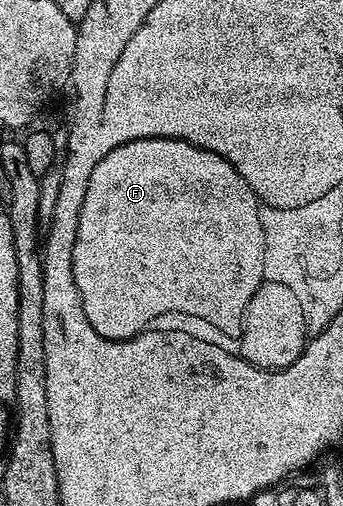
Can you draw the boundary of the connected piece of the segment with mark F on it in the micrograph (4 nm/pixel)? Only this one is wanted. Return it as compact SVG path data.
M140 138L115 147L103 157L103 160L99 161L95 172L91 175L87 196L84 197L79 224L75 232L75 252L73 253L75 284L81 294L83 312L91 328L95 328L99 336L121 342L124 338L133 338L141 331L150 329L156 323L153 321L163 317L164 314L190 314L193 318L202 318L203 321L210 322L219 333L226 334L232 340L241 337L241 327L244 324L248 302L262 283L260 272L263 245L262 242L257 242L257 246L249 246L249 242L209 242L209 238L205 238L205 222L213 226L213 218L217 218L217 214L205 214L205 210L209 210L209 206L205 206L205 198L209 198L209 150L201 150L178 138Z

